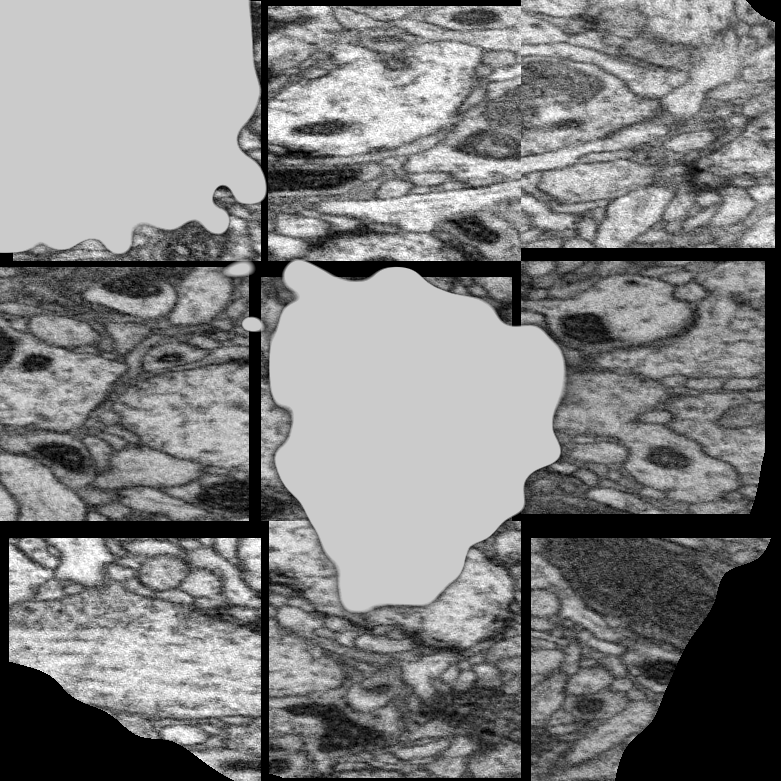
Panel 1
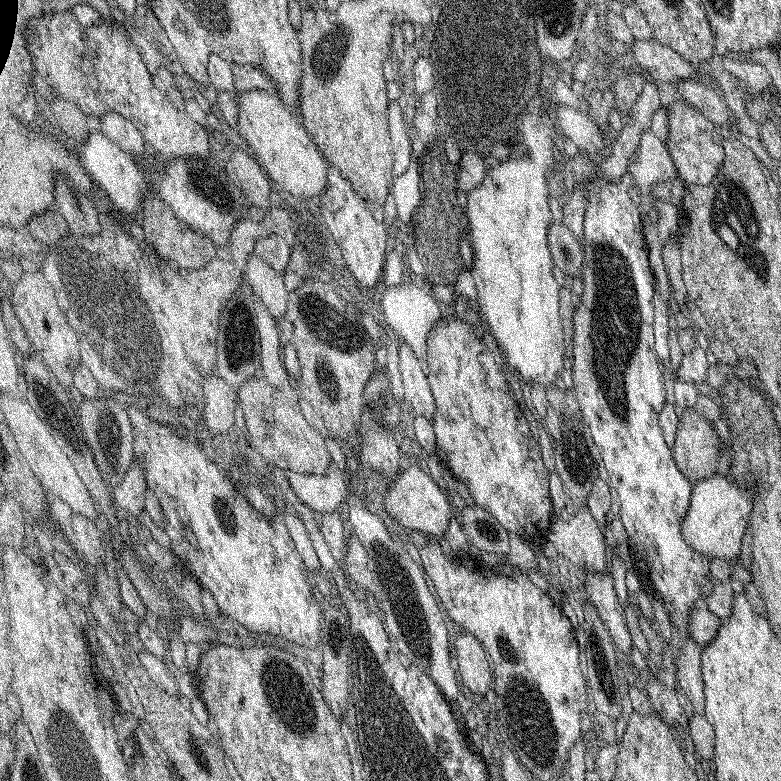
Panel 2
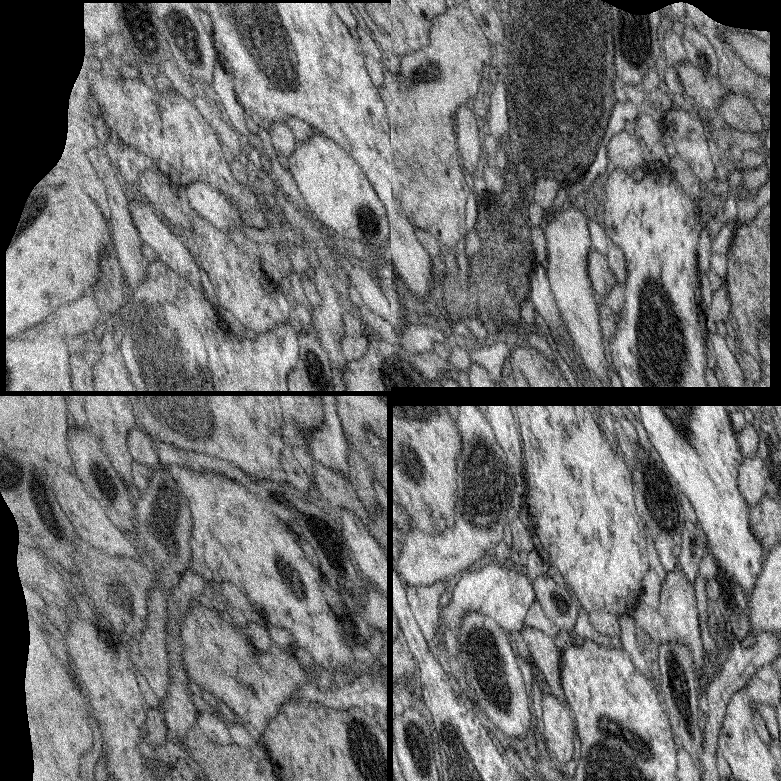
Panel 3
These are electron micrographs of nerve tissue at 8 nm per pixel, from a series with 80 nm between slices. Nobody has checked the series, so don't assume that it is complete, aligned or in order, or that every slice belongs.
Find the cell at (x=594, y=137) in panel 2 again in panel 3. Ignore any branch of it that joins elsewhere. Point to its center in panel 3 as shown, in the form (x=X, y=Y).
(x=624, y=152)

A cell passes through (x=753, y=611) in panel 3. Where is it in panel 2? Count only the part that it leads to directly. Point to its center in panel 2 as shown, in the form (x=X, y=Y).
(x=720, y=510)

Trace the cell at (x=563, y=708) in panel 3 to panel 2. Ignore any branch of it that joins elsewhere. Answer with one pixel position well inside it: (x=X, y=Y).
(x=473, y=663)

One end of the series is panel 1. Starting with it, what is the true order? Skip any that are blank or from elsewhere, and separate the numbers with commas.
1, 3, 2

